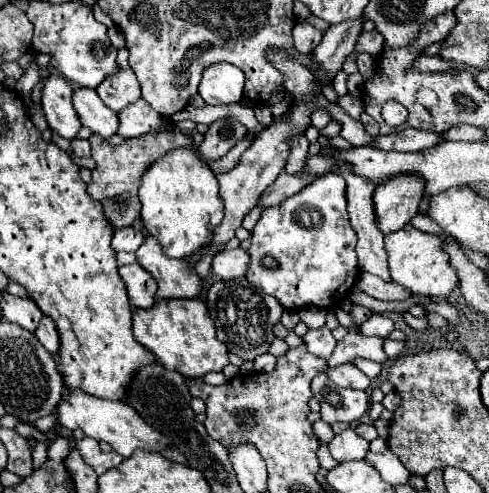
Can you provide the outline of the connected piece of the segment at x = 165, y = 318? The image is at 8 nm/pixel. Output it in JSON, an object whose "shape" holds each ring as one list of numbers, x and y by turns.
{"shape":[[159,299,149,309,137,309,133,313,133,335,163,367,169,367,187,379,223,371,223,367,229,365,227,347,215,337,215,325,201,299]]}

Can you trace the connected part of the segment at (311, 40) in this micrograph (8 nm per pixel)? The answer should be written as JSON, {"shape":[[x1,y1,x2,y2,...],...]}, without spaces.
{"shape":[[299,21,293,29,293,41,295,49,301,53,311,53,323,39,323,33,315,29,309,21]]}

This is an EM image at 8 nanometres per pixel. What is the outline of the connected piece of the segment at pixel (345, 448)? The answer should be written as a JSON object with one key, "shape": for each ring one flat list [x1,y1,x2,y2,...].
{"shape":[[345,429,339,435,335,435,329,443,329,451,333,455,335,461,343,463,343,461,355,461,355,459,363,459,369,451,369,441,361,439,355,429]]}

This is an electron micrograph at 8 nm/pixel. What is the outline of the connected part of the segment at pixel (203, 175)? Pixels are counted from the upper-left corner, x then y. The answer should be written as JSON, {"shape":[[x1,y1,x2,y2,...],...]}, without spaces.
{"shape":[[181,147,177,151,169,151,169,155,163,155,161,159,157,159,157,163,153,163,143,179,141,179,141,187,139,187,139,201,143,205,141,209,141,219,145,223,145,229,157,237,163,245,163,251,173,257,173,259,185,259,189,257,193,251,197,251,199,247,203,247,205,243,209,243,213,229,221,223,223,219,223,203,219,199,219,185,217,179,211,171,211,167,197,157,197,153,189,147]]}

